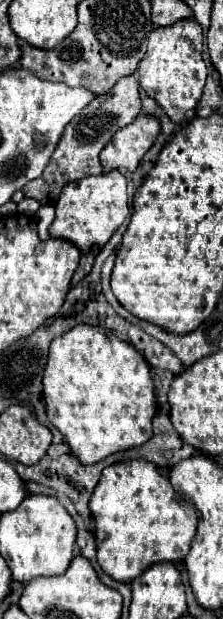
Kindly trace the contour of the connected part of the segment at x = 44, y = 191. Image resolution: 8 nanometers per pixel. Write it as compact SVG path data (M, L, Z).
M128 74L124 78L120 78L110 92L94 98L80 114L76 114L64 134L62 134L62 142L58 142L50 164L46 166L44 174L40 178L36 178L34 182L30 182L30 186L24 186L24 194L28 198L38 200L40 204L56 204L58 194L62 190L62 186L66 182L72 180L80 180L84 176L98 176L102 174L102 166L98 160L98 154L102 152L102 148L106 146L106 142L110 142L110 138L114 136L114 132L118 132L120 128L128 126L130 122L134 122L138 116L142 114L142 100L140 100L140 92L138 92L138 80L134 74Z

